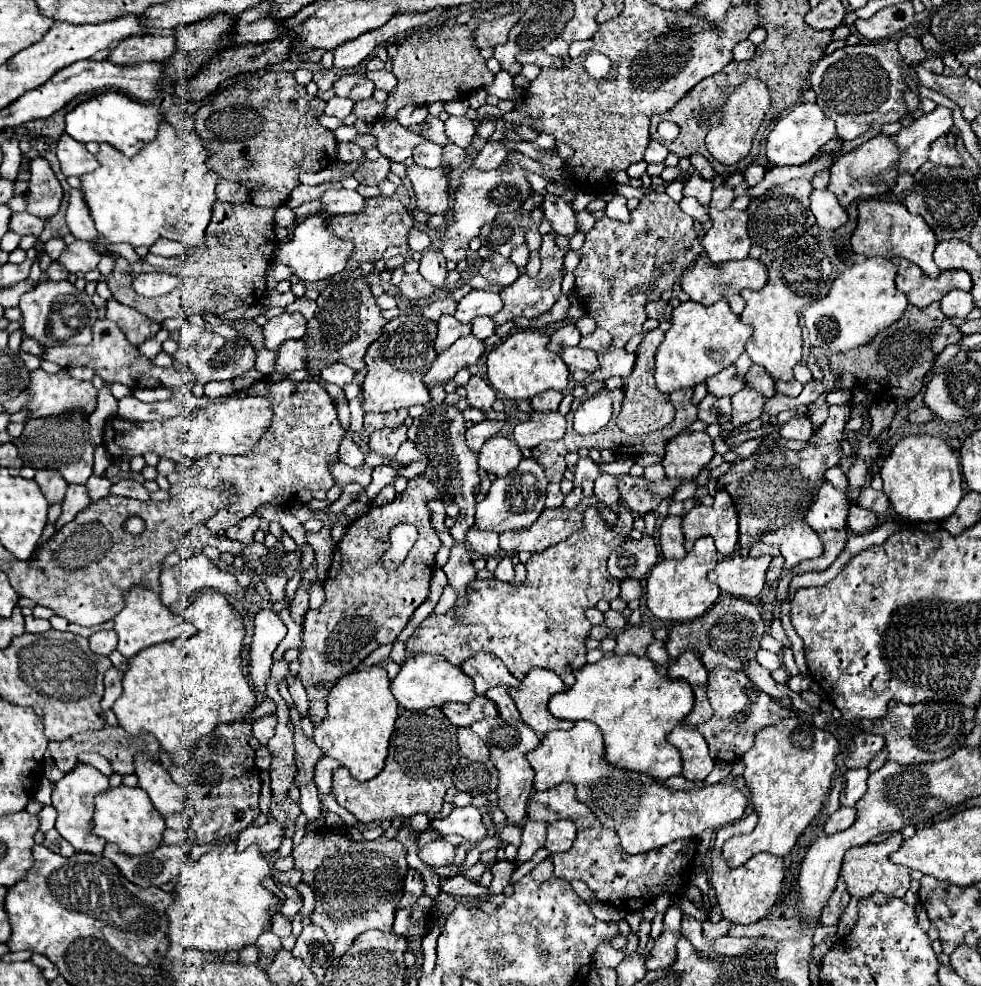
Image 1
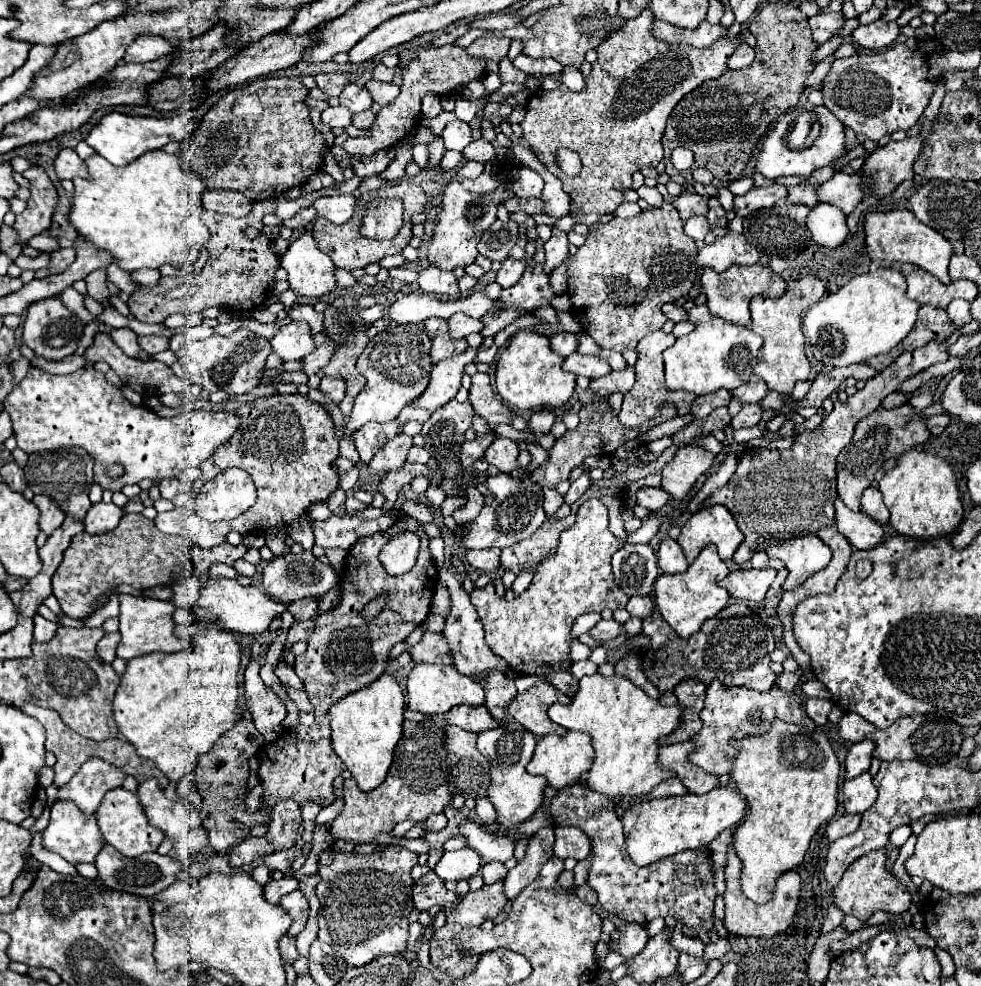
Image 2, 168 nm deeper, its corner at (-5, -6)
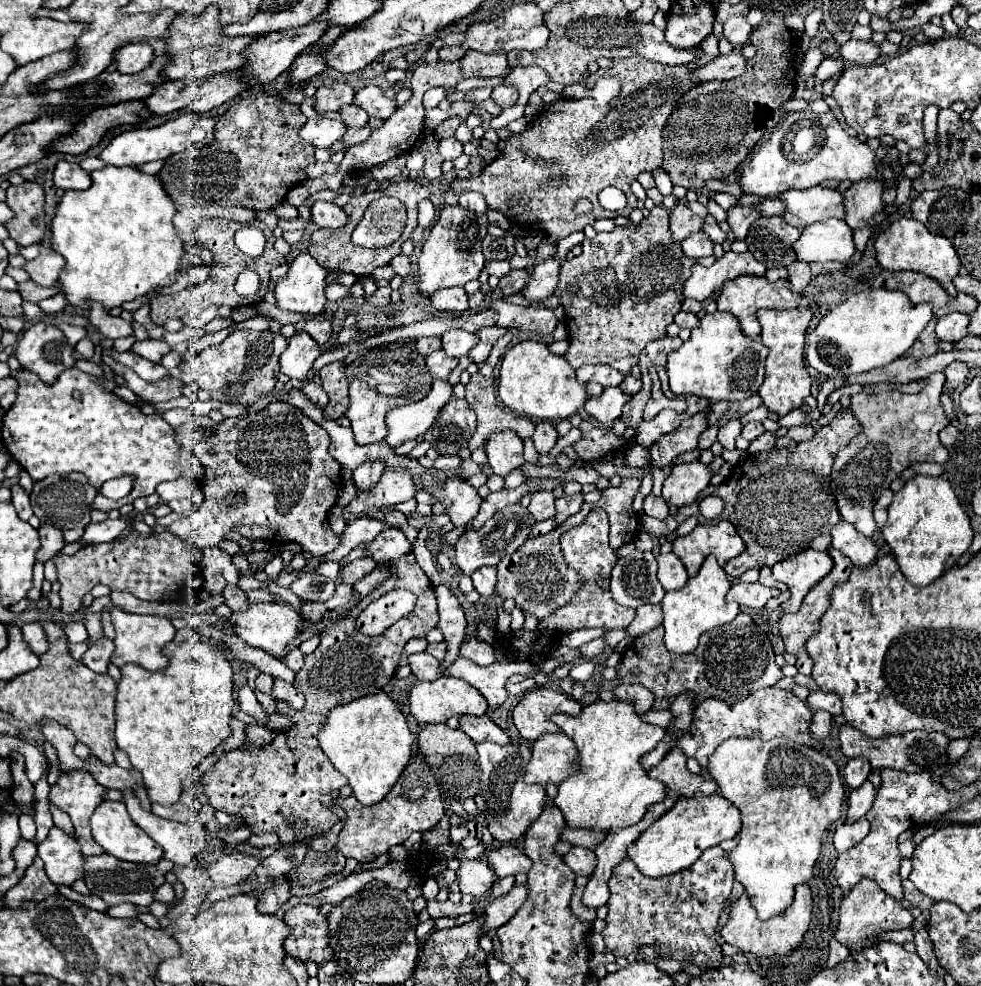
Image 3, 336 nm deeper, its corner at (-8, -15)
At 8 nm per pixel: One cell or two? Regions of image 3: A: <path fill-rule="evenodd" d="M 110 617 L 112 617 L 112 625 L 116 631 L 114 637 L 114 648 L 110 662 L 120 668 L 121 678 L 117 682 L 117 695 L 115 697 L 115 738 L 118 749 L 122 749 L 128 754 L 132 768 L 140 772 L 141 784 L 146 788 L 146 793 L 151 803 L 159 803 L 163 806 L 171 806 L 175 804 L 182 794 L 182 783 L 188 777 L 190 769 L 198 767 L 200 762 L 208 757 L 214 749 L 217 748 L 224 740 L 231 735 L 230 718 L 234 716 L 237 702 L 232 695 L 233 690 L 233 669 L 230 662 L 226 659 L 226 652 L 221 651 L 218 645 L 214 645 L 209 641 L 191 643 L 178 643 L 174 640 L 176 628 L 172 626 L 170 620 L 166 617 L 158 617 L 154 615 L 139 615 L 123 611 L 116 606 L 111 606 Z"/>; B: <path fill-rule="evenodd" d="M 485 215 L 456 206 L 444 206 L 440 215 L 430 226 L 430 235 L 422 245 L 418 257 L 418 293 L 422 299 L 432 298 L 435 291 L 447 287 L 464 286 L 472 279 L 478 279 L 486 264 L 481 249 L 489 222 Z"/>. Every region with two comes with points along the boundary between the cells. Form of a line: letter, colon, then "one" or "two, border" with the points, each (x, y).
A: two, border (173, 640), (162, 648), (167, 662), (158, 670), (145, 670), (134, 662), (120, 668)
B: one

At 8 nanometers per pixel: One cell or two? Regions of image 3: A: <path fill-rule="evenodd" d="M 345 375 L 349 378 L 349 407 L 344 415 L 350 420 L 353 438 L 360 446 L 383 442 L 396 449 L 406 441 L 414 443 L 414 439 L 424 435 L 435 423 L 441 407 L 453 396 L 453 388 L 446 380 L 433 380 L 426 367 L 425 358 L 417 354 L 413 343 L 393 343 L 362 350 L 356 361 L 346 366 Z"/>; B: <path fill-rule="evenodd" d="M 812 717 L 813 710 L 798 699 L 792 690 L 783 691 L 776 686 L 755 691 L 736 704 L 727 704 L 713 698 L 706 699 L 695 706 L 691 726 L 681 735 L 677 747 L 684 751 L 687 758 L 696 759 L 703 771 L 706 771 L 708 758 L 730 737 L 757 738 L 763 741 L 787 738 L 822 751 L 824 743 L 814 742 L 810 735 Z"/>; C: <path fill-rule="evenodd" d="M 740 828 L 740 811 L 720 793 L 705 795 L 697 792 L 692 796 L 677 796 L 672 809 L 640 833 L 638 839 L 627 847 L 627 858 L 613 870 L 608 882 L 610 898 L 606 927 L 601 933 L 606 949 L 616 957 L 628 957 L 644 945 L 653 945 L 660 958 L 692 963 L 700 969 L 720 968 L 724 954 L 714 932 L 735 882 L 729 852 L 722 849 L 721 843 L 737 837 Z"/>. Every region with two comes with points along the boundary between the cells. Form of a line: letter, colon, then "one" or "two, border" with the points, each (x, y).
A: two, border (434, 381), (422, 398), (392, 408), (385, 415), (386, 434), (383, 437), (383, 441)
B: one
C: two, border (720, 845), (715, 844), (708, 848), (689, 866), (665, 877), (649, 877), (627, 858)

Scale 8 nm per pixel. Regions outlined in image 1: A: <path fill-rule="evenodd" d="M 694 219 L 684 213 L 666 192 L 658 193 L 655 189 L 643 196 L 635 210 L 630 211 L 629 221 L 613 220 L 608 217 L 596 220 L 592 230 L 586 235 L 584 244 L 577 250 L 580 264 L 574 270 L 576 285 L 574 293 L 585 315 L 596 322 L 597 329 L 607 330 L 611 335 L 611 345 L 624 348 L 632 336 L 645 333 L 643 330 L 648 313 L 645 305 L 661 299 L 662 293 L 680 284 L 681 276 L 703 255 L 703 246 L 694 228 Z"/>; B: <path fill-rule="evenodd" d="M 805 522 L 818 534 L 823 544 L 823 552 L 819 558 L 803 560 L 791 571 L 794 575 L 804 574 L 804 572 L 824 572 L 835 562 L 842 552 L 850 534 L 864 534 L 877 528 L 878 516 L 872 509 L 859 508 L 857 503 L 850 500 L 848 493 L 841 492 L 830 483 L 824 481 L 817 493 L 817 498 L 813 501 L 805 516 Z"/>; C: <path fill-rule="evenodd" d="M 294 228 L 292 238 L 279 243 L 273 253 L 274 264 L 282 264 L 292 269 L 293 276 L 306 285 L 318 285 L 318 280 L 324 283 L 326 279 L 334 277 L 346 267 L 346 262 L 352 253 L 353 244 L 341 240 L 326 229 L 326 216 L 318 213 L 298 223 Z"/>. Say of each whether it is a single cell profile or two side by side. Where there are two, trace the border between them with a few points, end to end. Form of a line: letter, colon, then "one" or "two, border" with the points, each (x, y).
A: one
B: two, border (852, 502), (848, 505), (845, 520), (850, 533)
C: one

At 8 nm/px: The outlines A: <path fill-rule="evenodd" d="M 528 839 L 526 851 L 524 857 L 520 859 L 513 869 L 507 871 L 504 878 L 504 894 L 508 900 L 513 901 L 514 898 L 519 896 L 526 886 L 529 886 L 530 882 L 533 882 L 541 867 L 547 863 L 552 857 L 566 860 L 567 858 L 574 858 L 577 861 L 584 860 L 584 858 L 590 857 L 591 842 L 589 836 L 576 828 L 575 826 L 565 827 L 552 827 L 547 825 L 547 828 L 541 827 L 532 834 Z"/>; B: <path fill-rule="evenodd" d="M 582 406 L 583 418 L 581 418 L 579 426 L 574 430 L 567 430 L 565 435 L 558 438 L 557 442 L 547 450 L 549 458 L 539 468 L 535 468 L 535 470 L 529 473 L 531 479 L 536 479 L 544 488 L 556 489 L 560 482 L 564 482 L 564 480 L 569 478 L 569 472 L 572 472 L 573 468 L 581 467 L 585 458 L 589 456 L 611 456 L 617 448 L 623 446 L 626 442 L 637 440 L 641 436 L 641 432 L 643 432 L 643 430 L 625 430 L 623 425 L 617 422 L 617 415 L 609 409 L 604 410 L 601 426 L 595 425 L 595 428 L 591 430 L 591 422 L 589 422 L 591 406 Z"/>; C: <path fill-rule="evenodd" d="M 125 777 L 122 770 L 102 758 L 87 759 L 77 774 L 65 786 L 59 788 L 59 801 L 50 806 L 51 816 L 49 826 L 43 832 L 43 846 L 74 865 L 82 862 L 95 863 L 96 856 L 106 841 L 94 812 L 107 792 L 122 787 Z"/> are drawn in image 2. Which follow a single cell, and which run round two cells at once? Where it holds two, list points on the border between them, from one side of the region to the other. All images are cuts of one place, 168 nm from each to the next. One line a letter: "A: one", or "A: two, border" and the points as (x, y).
A: two, border (554, 827), (554, 842), (554, 856)
B: one
C: two, border (59, 799), (70, 799), (85, 813), (94, 813)

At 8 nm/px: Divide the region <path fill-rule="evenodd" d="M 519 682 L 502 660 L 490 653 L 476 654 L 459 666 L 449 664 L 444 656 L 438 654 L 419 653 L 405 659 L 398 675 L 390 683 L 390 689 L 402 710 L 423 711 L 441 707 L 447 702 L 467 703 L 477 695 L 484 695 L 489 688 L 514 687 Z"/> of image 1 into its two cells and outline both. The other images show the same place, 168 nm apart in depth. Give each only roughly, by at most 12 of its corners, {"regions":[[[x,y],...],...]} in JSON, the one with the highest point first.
{"regions":[[[479,653],[459,664],[476,695],[489,688],[514,687],[502,660]],[[444,656],[405,659],[390,689],[405,711],[477,696]]]}

